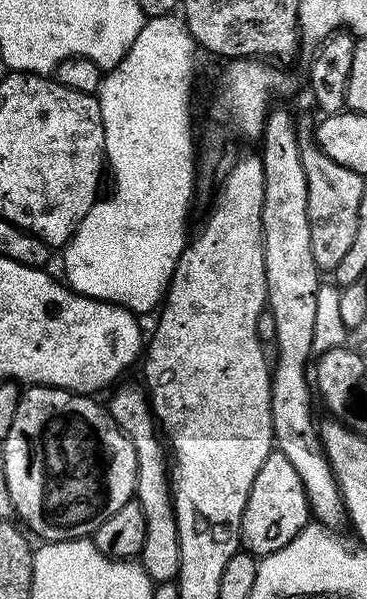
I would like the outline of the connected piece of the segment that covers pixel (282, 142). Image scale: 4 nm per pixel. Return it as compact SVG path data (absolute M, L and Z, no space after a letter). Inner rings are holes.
M280 105L274 106L266 117L259 146L263 165L263 229L269 294L267 315L273 318L273 335L277 338L277 363L275 359L269 381L273 442L276 450L281 451L283 457L287 457L287 461L295 467L307 495L312 518L318 524L337 529L347 519L345 502L331 465L321 450L319 423L313 420L311 379L305 376L305 366L309 359L311 363L313 355L312 338L319 284L307 217L307 173L303 173L301 147L293 136L293 119Z

